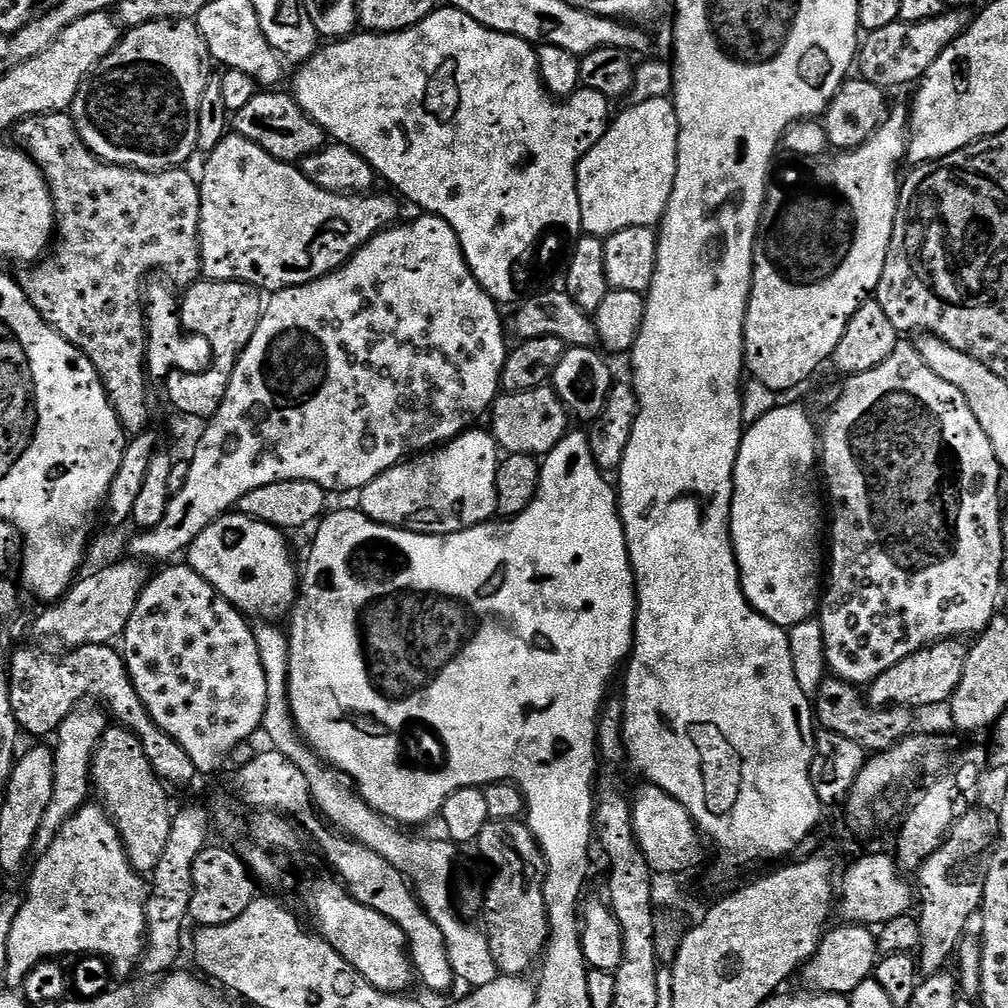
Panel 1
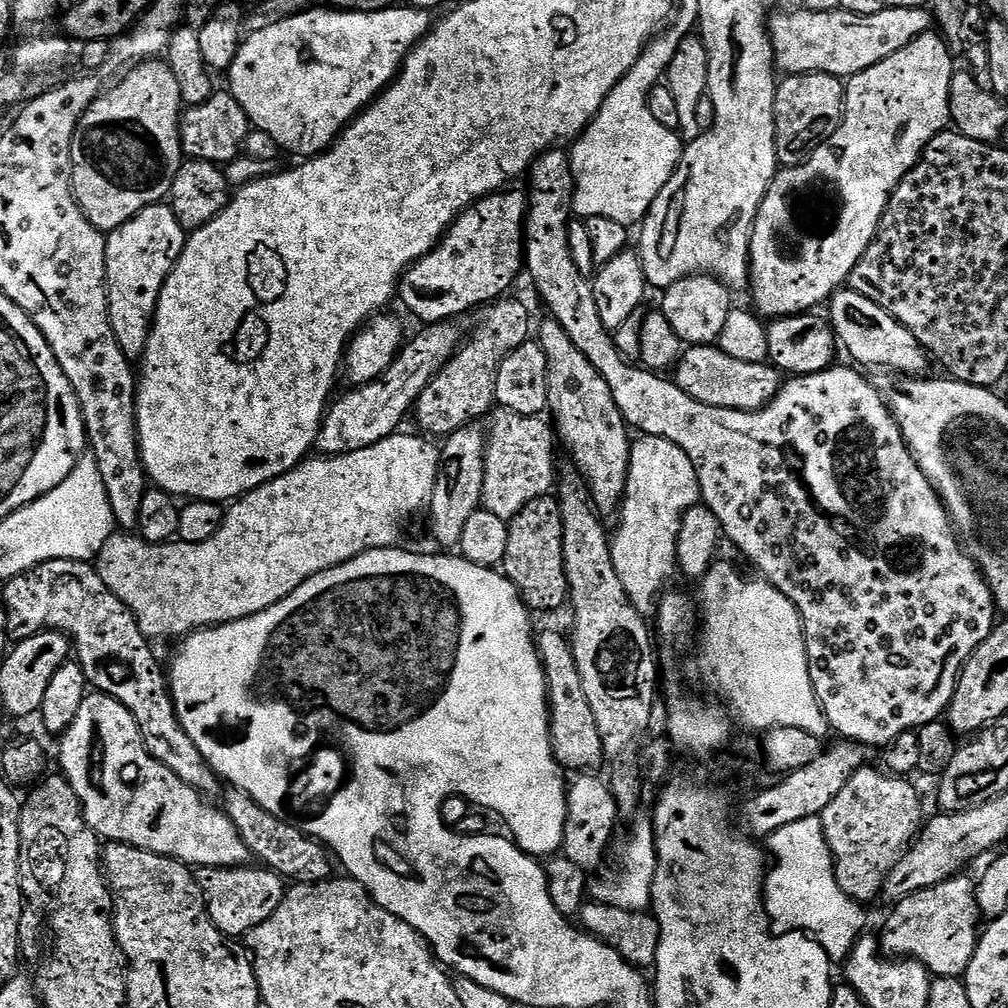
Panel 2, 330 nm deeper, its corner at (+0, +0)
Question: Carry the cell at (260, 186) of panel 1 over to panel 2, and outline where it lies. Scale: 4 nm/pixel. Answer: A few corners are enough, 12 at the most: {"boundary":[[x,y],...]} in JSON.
{"boundary":[[520,192],[484,196],[413,264],[421,325],[503,297],[525,271]]}

